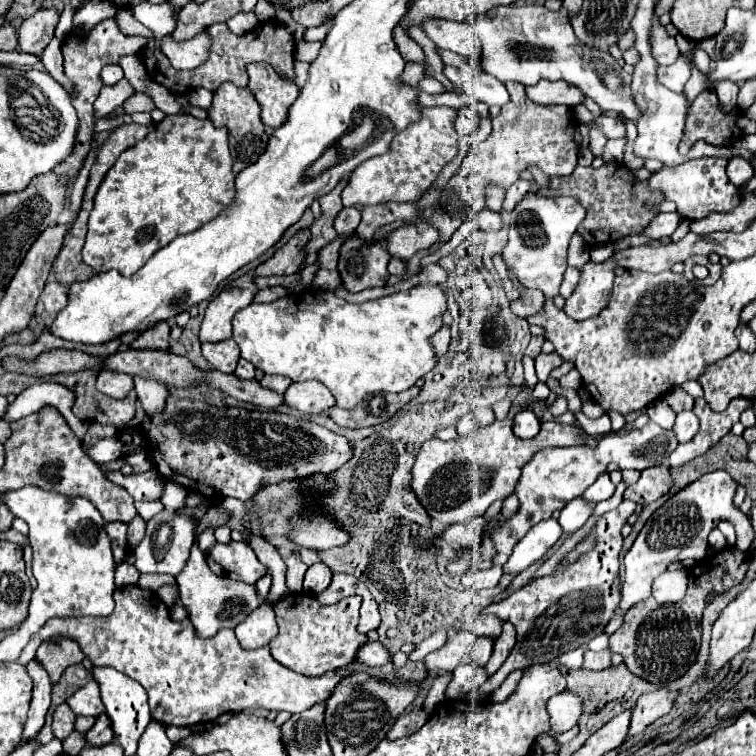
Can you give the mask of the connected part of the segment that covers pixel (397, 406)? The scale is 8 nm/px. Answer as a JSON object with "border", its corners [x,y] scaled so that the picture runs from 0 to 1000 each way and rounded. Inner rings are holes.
{"border":[[[546,511],[528,521],[504,519],[480,529],[467,542],[454,542],[454,540],[440,537],[435,540],[435,550],[438,556],[443,556],[443,561],[456,563],[456,566],[483,566],[483,563],[507,561],[515,553],[520,553],[536,534],[541,534],[554,521],[554,516],[557,516],[554,511]]]}

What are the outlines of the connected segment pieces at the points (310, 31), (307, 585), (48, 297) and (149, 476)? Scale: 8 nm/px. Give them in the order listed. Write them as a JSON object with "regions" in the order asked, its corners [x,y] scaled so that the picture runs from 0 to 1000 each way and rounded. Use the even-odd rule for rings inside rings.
{"regions":[[[[438,21],[434,25],[434,28],[431,29],[431,32],[427,32],[427,33],[421,34],[421,36],[407,37],[403,41],[402,52],[405,54],[409,54],[409,56],[427,54],[430,52],[433,44],[439,37],[442,28],[443,28],[443,22]]],[[[419,743],[419,746],[409,749],[409,754],[403,759],[401,778],[403,778],[403,783],[422,786],[435,775],[435,770],[438,770],[438,754],[427,743]]],[[[65,373],[54,389],[54,405],[67,418],[75,418],[91,399],[91,381],[81,373]]],[[[200,619],[187,627],[171,627],[171,630],[163,630],[155,622],[155,624],[147,624],[142,632],[149,635],[152,640],[165,643],[179,661],[194,661],[194,664],[210,661],[216,653],[216,643],[218,643],[218,635],[216,630],[210,630],[208,619]]]]}

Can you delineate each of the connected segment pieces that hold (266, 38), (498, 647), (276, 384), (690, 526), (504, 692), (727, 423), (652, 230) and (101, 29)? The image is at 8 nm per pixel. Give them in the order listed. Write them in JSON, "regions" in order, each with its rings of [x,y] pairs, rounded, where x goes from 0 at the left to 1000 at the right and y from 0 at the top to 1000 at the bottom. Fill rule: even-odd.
{"regions":[[[[348,29],[324,48],[308,45],[300,37],[300,32],[282,32],[282,34],[276,34],[276,42],[282,48],[282,58],[276,63],[276,77],[274,77],[274,82],[261,87],[258,93],[239,93],[237,95],[226,87],[224,79],[210,77],[210,74],[216,74],[213,66],[197,69],[197,63],[192,63],[189,66],[189,82],[194,87],[200,106],[216,111],[229,124],[242,124],[250,116],[266,116],[266,114],[284,122],[290,116],[290,111],[295,111],[295,108],[306,108],[311,114],[327,114],[324,87],[329,82],[353,82],[377,106],[390,106],[390,50],[388,50],[388,45],[380,42],[380,37],[374,37],[374,32]]],[[[668,823],[660,847],[655,847],[652,868],[649,868],[649,873],[642,878],[644,892],[652,892],[652,889],[671,873],[671,868],[673,868],[673,862],[676,862],[679,854],[681,854],[681,831],[679,831],[673,823]]],[[[348,497],[343,503],[343,508],[351,511],[351,513],[356,513],[356,516],[364,516],[364,519],[374,521],[380,516],[380,511],[385,508],[385,503],[380,503],[377,497]]],[[[946,622],[946,624],[930,627],[925,635],[898,648],[874,672],[866,675],[866,680],[856,688],[856,693],[845,704],[835,728],[827,733],[827,770],[824,770],[821,802],[819,802],[821,810],[829,810],[837,799],[858,791],[864,767],[872,759],[877,759],[888,743],[896,743],[903,738],[927,741],[935,733],[935,709],[954,688],[970,685],[978,728],[988,728],[993,722],[999,704],[993,698],[991,685],[970,667],[972,646],[975,646],[975,638],[962,622]]],[[[692,886],[676,889],[676,892],[668,897],[668,902],[665,902],[655,915],[647,918],[647,929],[665,929],[665,926],[671,926],[671,921],[676,921],[676,915],[681,915],[689,894],[692,894]]],[[[922,526],[919,537],[917,537],[917,545],[922,548],[922,553],[927,558],[927,566],[914,585],[898,587],[893,593],[893,598],[885,603],[885,619],[903,616],[906,611],[922,606],[922,603],[933,601],[938,593],[943,593],[959,574],[967,571],[967,563],[978,558],[980,545],[988,542],[988,540],[993,540],[993,529],[972,526],[962,537],[962,542],[946,545],[930,526]]],[[[888,280],[888,283],[869,283],[864,288],[864,294],[848,307],[851,312],[856,315],[864,315],[864,317],[872,317],[877,312],[888,312],[896,299],[901,296],[901,286],[896,280]]],[[[136,26],[131,29],[126,37],[120,37],[120,42],[94,42],[83,58],[81,58],[81,69],[83,69],[83,95],[86,101],[97,108],[97,122],[94,122],[94,132],[97,132],[97,140],[102,146],[102,153],[104,153],[104,175],[102,175],[102,183],[99,183],[99,196],[94,198],[94,206],[89,206],[89,212],[78,214],[70,228],[73,230],[89,230],[89,233],[99,233],[99,228],[107,222],[118,196],[120,196],[120,180],[123,180],[123,169],[126,169],[126,146],[123,146],[123,135],[126,130],[131,127],[131,119],[136,116],[136,106],[134,106],[134,93],[142,87],[142,85],[157,85],[157,77],[160,74],[168,74],[168,71],[176,71],[181,69],[184,63],[194,61],[194,53],[192,50],[184,50],[184,48],[165,48],[157,34],[152,32],[152,26]]]]}

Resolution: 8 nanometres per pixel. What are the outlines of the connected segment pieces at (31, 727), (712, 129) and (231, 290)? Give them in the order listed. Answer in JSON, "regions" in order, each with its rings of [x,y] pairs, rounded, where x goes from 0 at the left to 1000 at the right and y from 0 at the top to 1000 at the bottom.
{"regions":[[[[44,870],[36,878],[36,889],[44,897],[44,926],[41,926],[41,937],[38,937],[38,950],[30,966],[30,981],[41,979],[60,958],[60,944],[65,939],[67,931],[67,899],[62,894],[62,886]]],[[[927,122],[911,143],[903,185],[898,201],[909,204],[922,185],[933,185],[946,193],[964,193],[978,183],[978,169],[972,172],[972,151],[956,151],[946,122]]],[[[321,362],[313,370],[303,373],[287,394],[282,394],[271,410],[271,423],[266,429],[263,447],[266,452],[292,452],[306,447],[308,418],[329,405],[343,386],[337,365]]]]}

